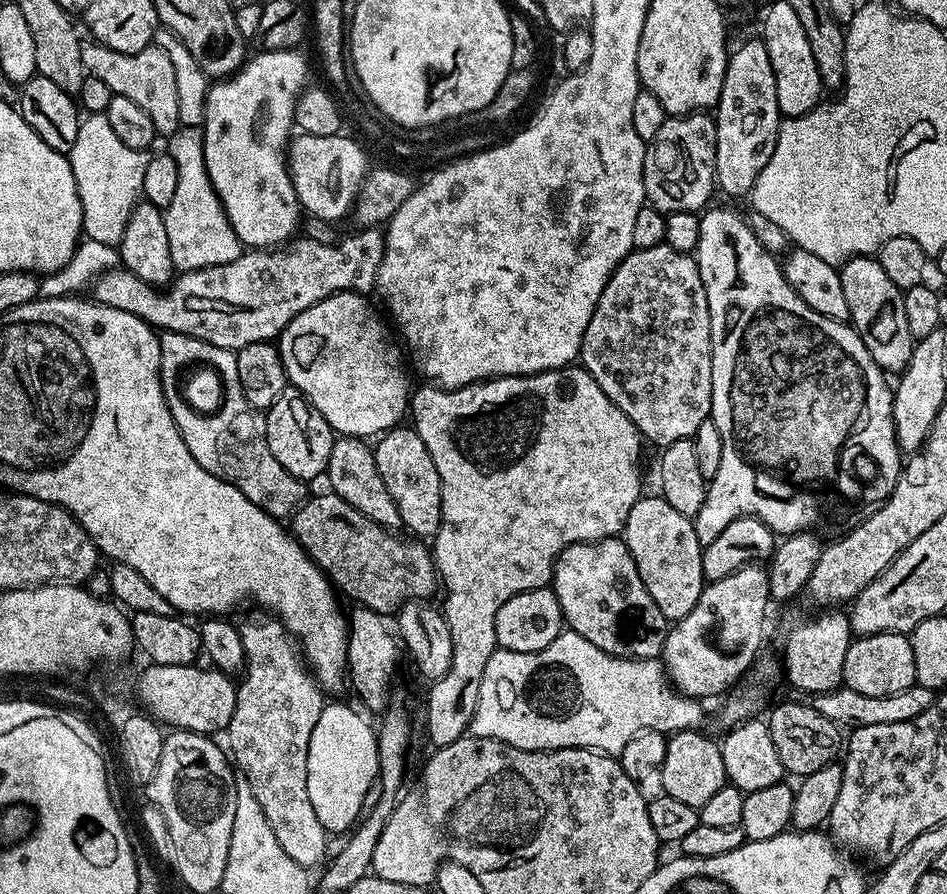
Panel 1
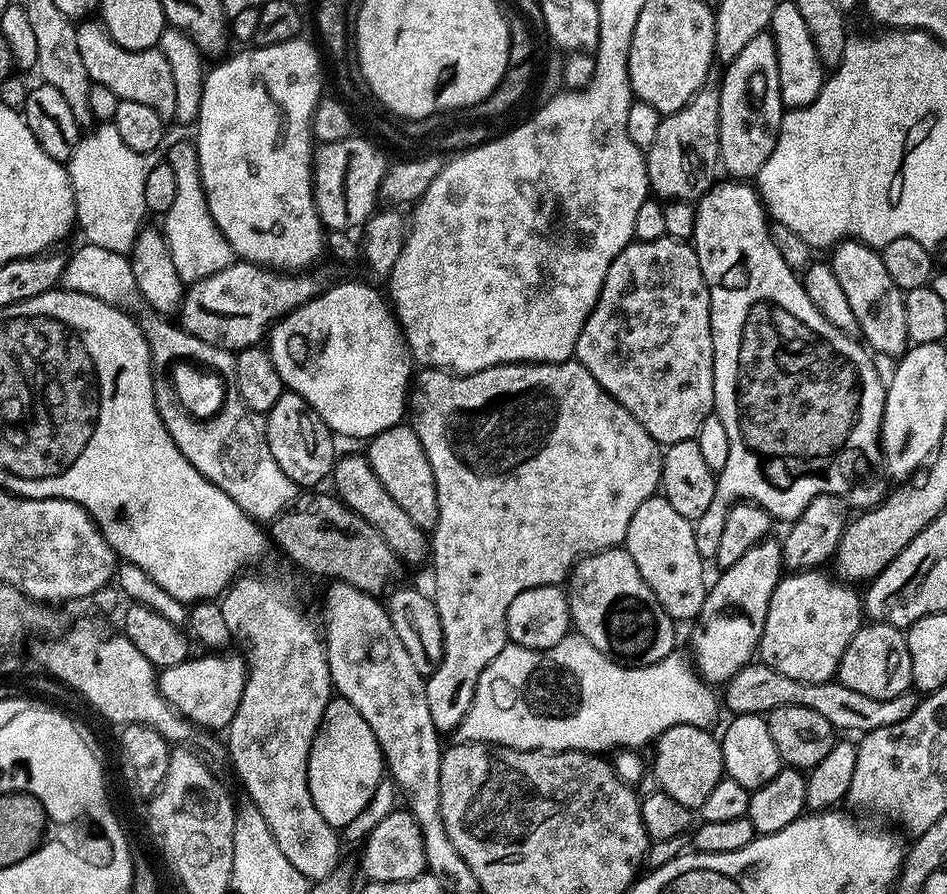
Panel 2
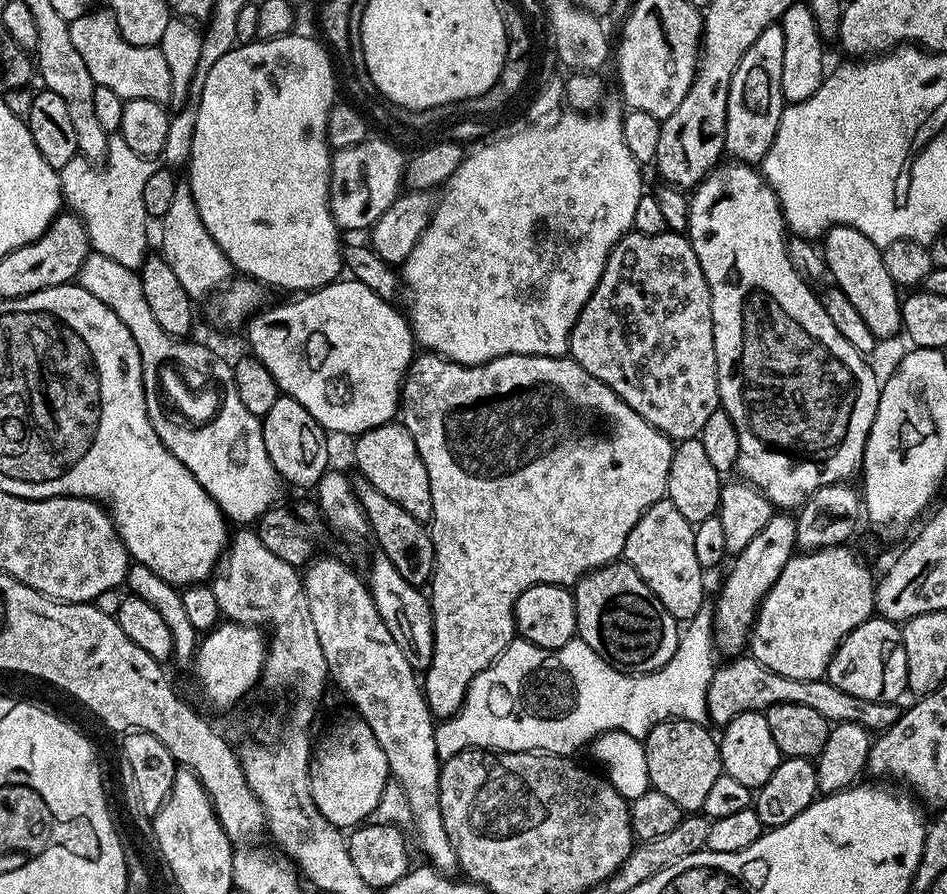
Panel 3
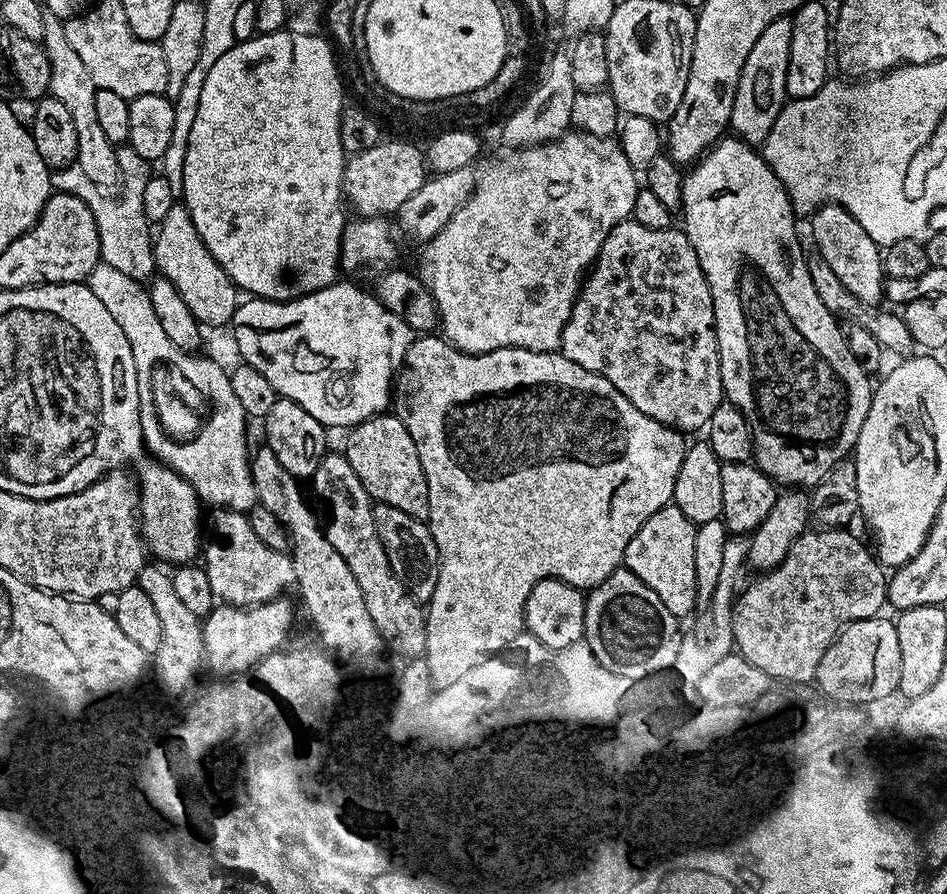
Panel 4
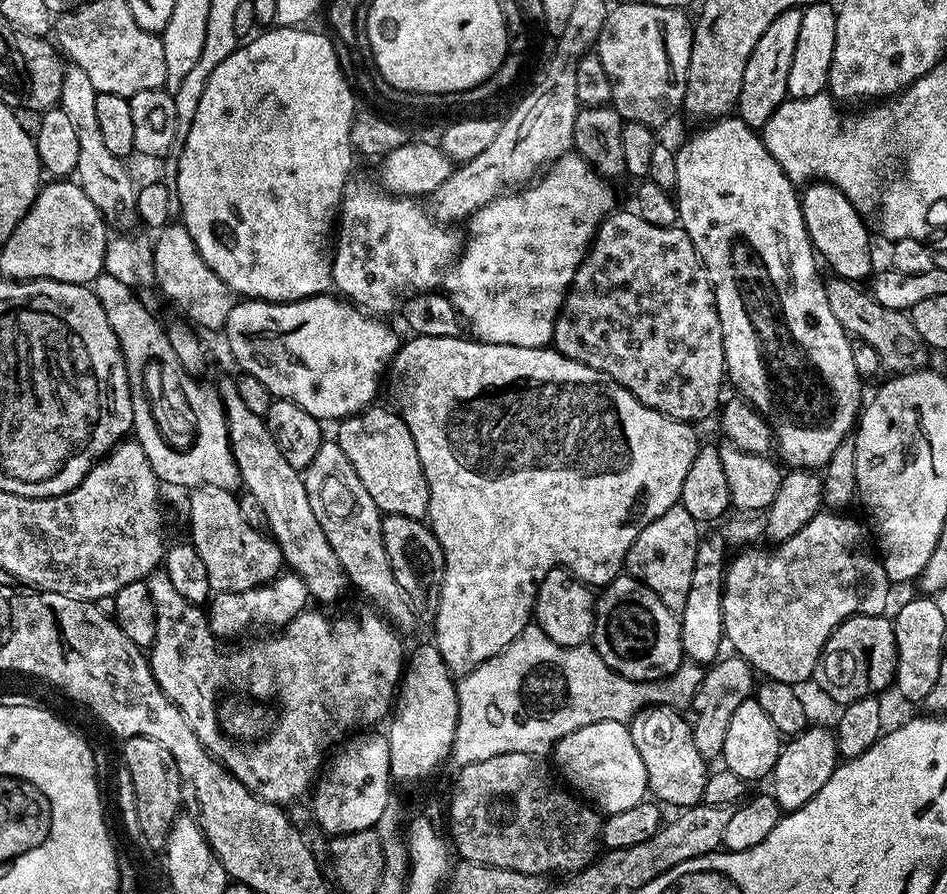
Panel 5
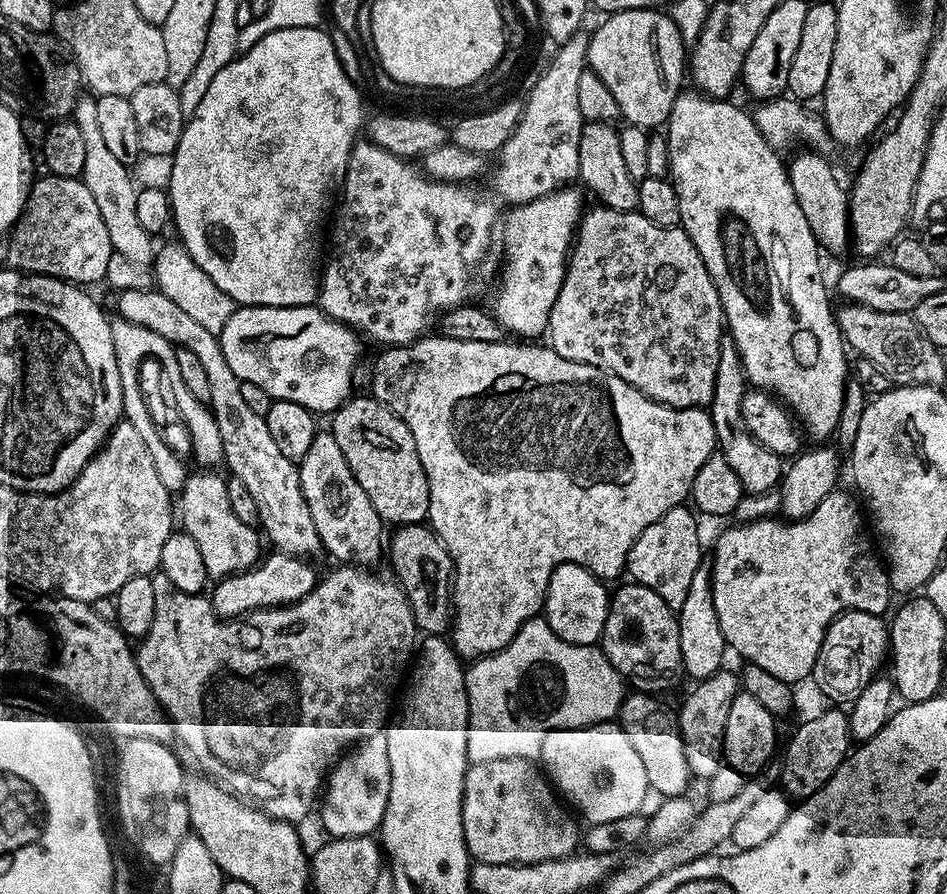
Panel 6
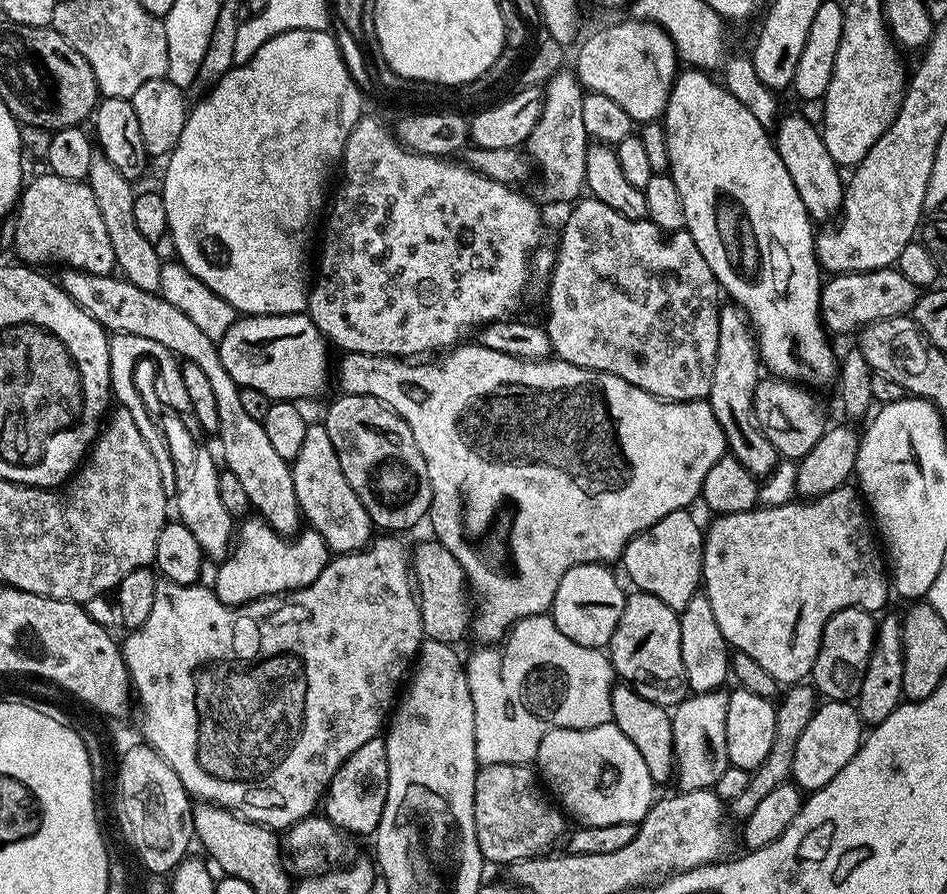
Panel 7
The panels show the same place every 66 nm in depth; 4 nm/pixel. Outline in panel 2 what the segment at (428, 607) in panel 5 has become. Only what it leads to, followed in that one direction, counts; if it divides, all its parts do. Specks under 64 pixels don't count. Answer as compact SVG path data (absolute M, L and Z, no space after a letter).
M341 455L332 466L330 484L336 487L335 495L350 511L358 513L363 520L370 522L370 526L374 526L374 530L378 530L378 534L382 534L382 538L386 540L386 546L394 550L401 565L420 564L423 560L425 563L429 559L430 540L425 529L418 527L407 516L406 510L402 510L402 506L398 506L398 502L394 502L390 494L386 494L382 482L378 482L378 474L374 474L370 466L367 455Z

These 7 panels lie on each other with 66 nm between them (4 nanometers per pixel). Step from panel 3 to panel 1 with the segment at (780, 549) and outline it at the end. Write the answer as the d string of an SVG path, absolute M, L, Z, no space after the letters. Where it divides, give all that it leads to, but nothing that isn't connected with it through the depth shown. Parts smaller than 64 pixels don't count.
M748 564L726 578L705 583L698 598L698 606L694 606L694 610L690 610L686 618L675 621L669 627L664 643L662 663L675 687L693 698L723 697L737 687L761 655L760 643L764 640L764 619L768 616L768 604L770 605L768 569L760 564Z

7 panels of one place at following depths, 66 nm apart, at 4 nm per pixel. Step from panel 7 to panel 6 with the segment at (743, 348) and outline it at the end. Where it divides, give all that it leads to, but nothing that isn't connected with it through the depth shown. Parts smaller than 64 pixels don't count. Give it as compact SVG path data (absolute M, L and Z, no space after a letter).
M725 338L720 343L718 374L710 405L712 425L716 431L716 446L719 455L724 456L726 462L730 462L734 474L738 474L738 482L742 482L745 493L756 495L771 488L779 488L781 480L784 479L786 464L782 457L766 450L766 446L762 446L762 442L758 442L750 434L750 430L746 430L746 422L742 422L742 398L745 391L746 377L736 343L731 338Z

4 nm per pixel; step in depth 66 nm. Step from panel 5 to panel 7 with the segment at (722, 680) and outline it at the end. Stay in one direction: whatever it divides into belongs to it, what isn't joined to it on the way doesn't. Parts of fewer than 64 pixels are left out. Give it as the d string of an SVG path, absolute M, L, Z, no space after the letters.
M717 690L714 692L697 692L687 696L681 704L675 705L672 712L672 733L674 734L674 758L676 759L676 767L674 769L675 783L680 783L679 787L686 791L702 790L703 788L715 789L716 783L722 776L723 772L729 767L728 755L726 754L726 706L728 705L728 692Z

